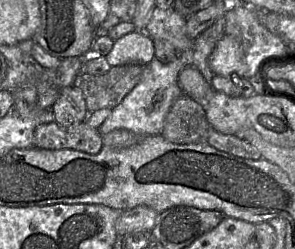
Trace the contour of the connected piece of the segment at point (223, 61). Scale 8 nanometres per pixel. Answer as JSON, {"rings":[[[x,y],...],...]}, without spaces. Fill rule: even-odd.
{"rings":[[[227,35],[221,36],[215,43],[208,62],[215,75],[244,77],[246,72],[246,64],[238,42]]]}

